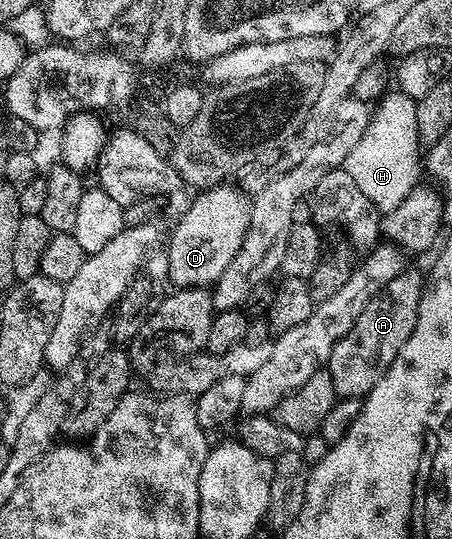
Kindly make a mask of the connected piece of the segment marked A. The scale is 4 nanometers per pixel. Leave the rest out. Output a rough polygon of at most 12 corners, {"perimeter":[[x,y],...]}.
{"perimeter":[[397,273],[335,343],[338,398],[364,398],[395,363],[426,278]]}

